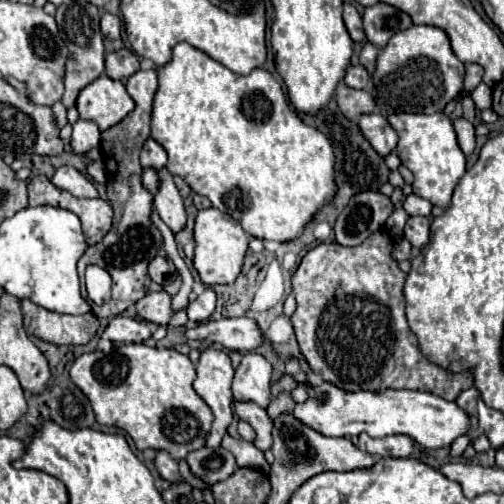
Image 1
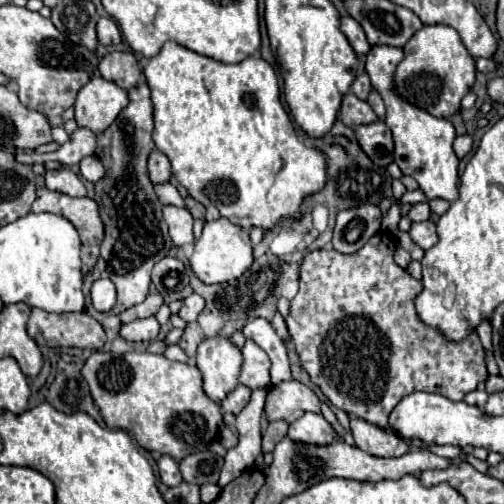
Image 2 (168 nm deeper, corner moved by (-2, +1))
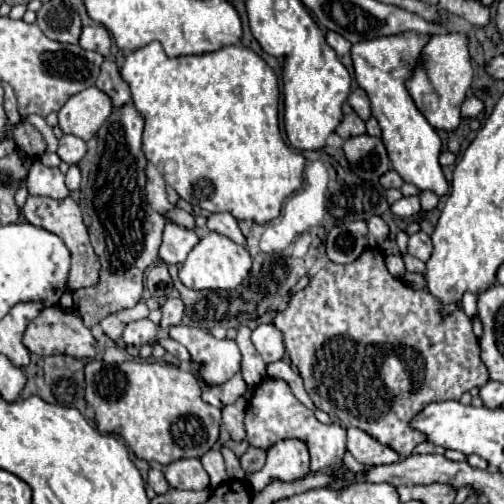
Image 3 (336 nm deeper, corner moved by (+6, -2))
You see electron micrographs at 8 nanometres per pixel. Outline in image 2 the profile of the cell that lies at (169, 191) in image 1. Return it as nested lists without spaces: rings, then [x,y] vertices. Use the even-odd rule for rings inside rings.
[[[172,205],[164,207],[164,219],[170,227],[170,237],[176,247],[194,243],[194,233],[192,233],[192,215],[188,209],[178,209]]]

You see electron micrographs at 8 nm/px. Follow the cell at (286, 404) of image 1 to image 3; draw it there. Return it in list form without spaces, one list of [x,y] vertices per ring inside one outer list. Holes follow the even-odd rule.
[[[250,446],[250,448],[246,450],[246,454],[240,458],[240,464],[242,464],[244,472],[246,472],[246,474],[252,474],[252,472],[256,472],[256,470],[262,470],[262,466],[264,466],[264,462],[266,462],[266,454],[268,454],[268,450],[260,450],[260,448]]]

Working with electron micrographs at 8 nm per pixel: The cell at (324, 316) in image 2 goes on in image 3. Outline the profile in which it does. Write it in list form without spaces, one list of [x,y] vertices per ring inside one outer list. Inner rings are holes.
[[[378,248],[364,250],[350,264],[328,262],[310,276],[304,290],[290,298],[286,310],[276,314],[274,326],[282,332],[292,366],[296,366],[304,378],[304,388],[314,404],[344,428],[354,426],[368,432],[378,442],[396,450],[400,458],[410,456],[412,450],[426,440],[424,434],[408,426],[414,414],[428,402],[460,400],[464,392],[488,382],[488,370],[480,360],[480,346],[472,332],[472,322],[462,306],[458,304],[454,314],[442,318],[438,300],[428,290],[414,290],[394,278]]]

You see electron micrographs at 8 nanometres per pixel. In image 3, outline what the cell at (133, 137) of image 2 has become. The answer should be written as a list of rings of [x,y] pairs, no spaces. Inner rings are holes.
[[[132,102],[114,108],[110,118],[98,130],[98,150],[94,158],[96,176],[86,182],[80,194],[80,208],[86,216],[90,242],[102,264],[96,286],[74,292],[74,312],[88,328],[112,312],[136,306],[142,298],[144,270],[158,260],[158,248],[166,222],[148,206],[148,200],[144,198],[146,156],[140,140],[142,130],[144,118]]]

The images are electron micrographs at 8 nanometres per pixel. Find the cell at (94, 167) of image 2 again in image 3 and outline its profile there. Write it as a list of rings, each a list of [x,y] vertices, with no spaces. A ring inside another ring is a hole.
[[[70,166],[68,174],[66,174],[66,186],[68,186],[70,190],[76,190],[76,188],[80,186],[80,180],[82,180],[80,168],[78,168],[78,166]]]

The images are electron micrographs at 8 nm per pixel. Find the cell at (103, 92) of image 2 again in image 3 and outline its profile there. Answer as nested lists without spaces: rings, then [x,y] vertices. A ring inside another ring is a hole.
[[[90,86],[74,94],[58,112],[60,128],[64,134],[74,134],[82,140],[90,140],[112,112],[112,100],[108,94]]]

